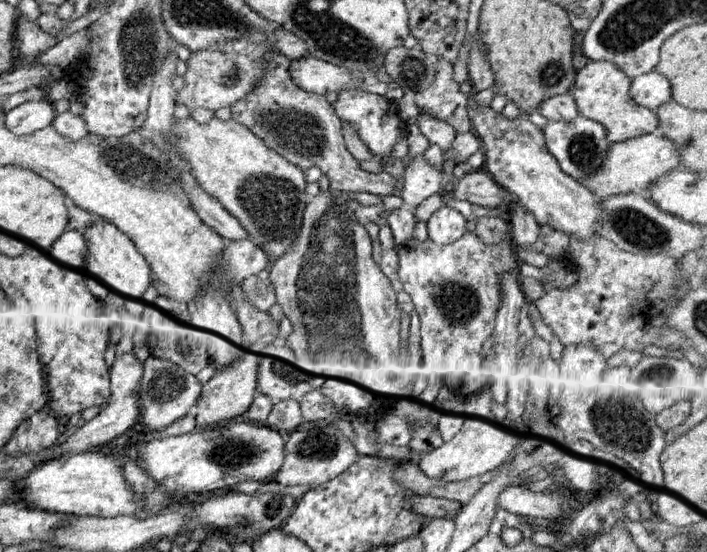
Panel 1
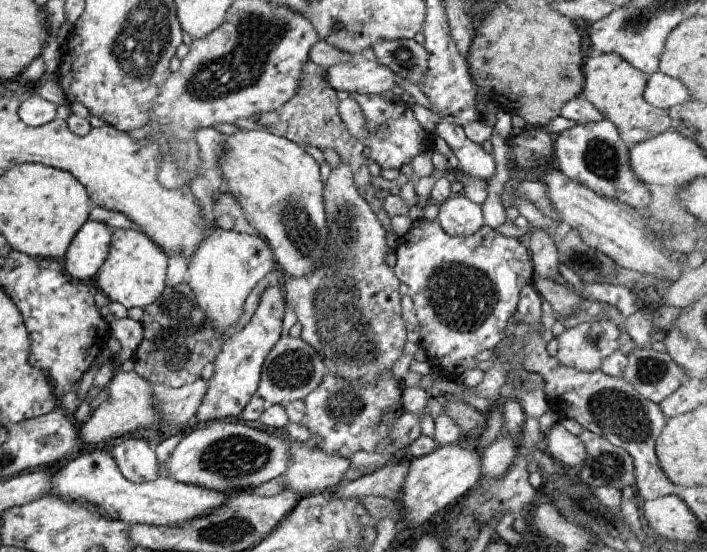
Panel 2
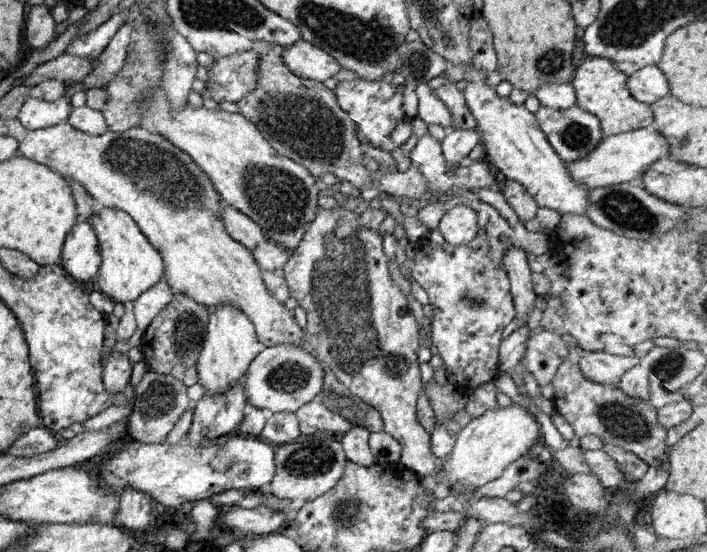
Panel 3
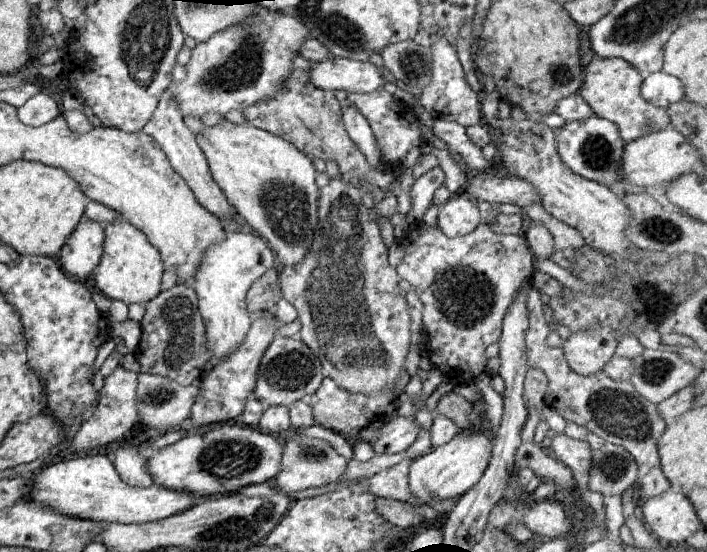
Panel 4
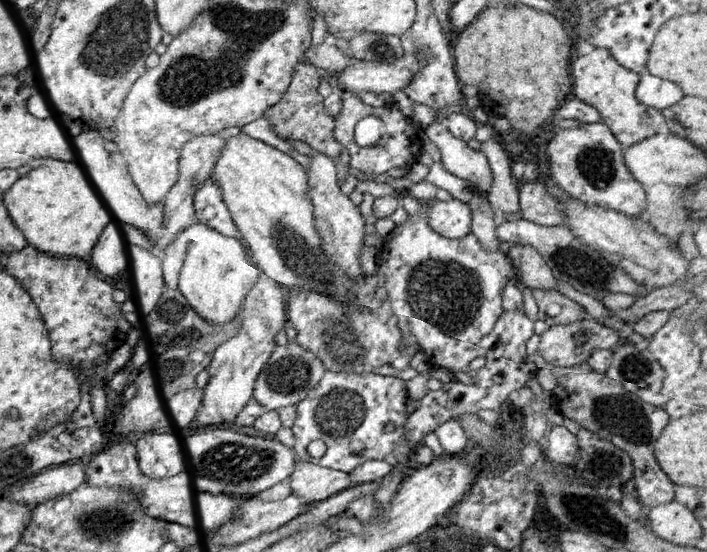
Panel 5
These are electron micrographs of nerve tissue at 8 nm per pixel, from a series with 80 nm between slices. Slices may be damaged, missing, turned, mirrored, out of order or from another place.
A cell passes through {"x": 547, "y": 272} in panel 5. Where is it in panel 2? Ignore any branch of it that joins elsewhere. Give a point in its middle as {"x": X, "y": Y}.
{"x": 544, "y": 253}

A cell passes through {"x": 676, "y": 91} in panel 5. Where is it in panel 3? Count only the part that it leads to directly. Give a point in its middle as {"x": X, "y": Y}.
{"x": 649, "y": 85}

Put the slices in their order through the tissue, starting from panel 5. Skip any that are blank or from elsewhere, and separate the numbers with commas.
5, 2, 4, 1, 3

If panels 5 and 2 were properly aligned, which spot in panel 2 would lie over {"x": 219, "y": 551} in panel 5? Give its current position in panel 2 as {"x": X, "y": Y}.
{"x": 227, "y": 543}

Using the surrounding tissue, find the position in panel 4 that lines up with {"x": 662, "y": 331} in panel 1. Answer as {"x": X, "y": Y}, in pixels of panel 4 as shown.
{"x": 672, "y": 324}

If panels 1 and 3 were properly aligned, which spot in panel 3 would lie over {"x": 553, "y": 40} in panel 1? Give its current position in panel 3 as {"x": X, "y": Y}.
{"x": 554, "y": 34}

